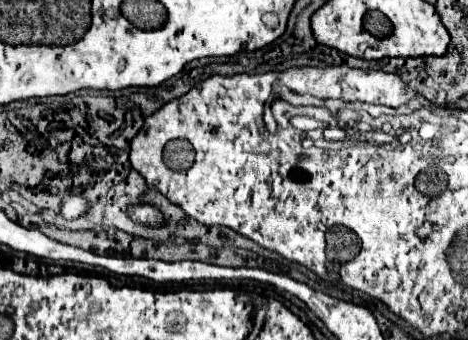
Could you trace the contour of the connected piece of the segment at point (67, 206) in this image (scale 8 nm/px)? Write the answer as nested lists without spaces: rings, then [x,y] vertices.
[[[71,195],[69,199],[63,201],[61,205],[61,213],[65,219],[75,219],[79,215],[83,215],[87,211],[87,203],[83,201],[81,195]]]

